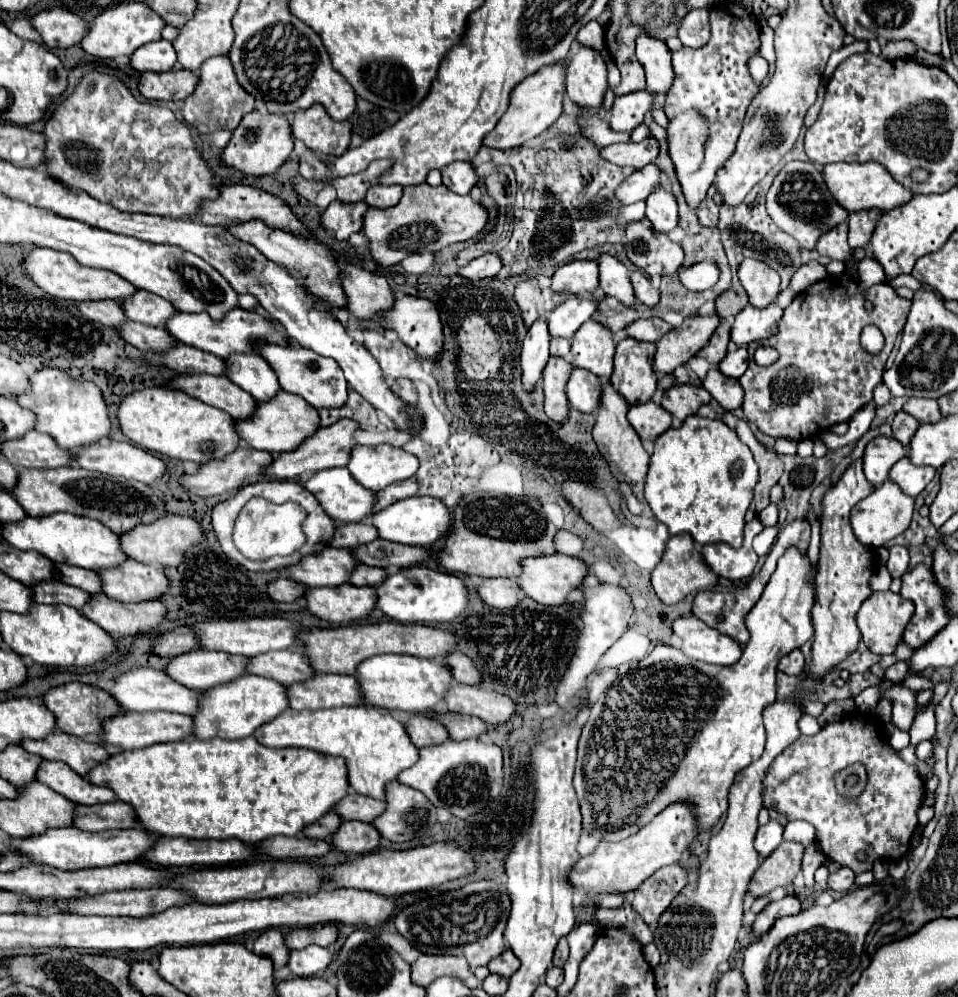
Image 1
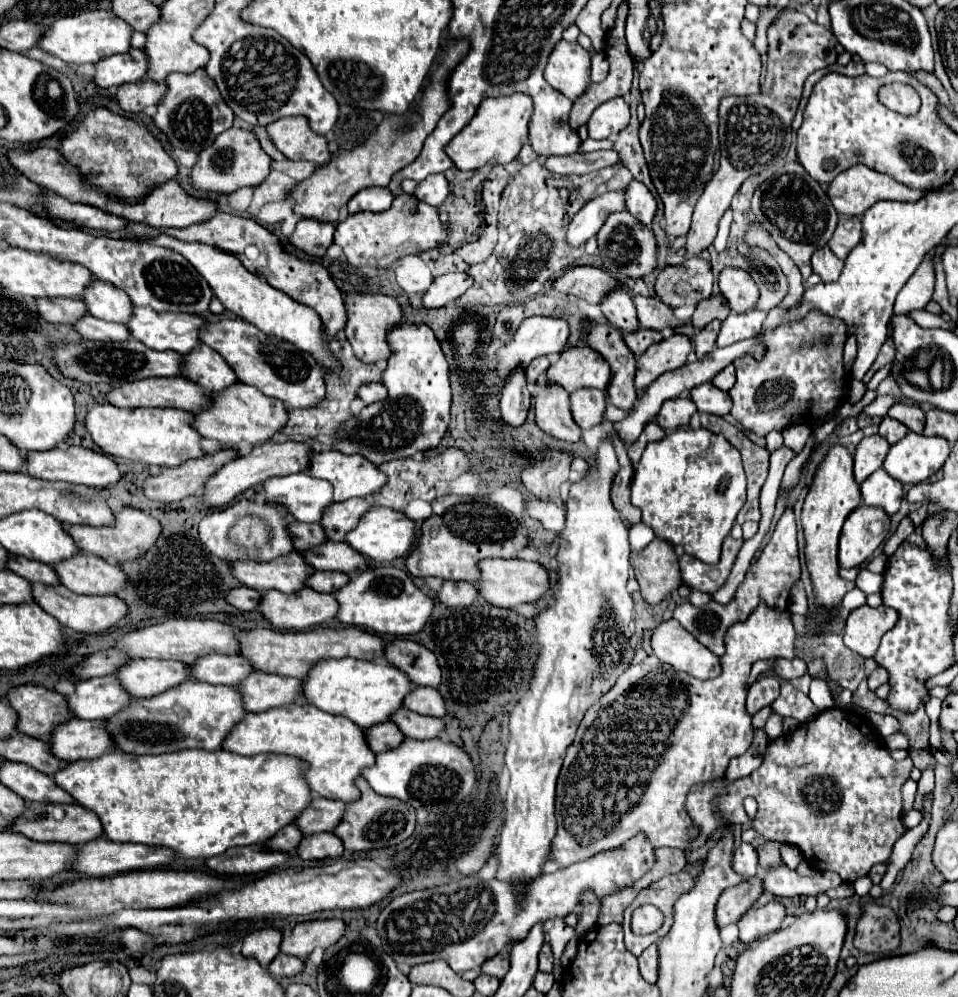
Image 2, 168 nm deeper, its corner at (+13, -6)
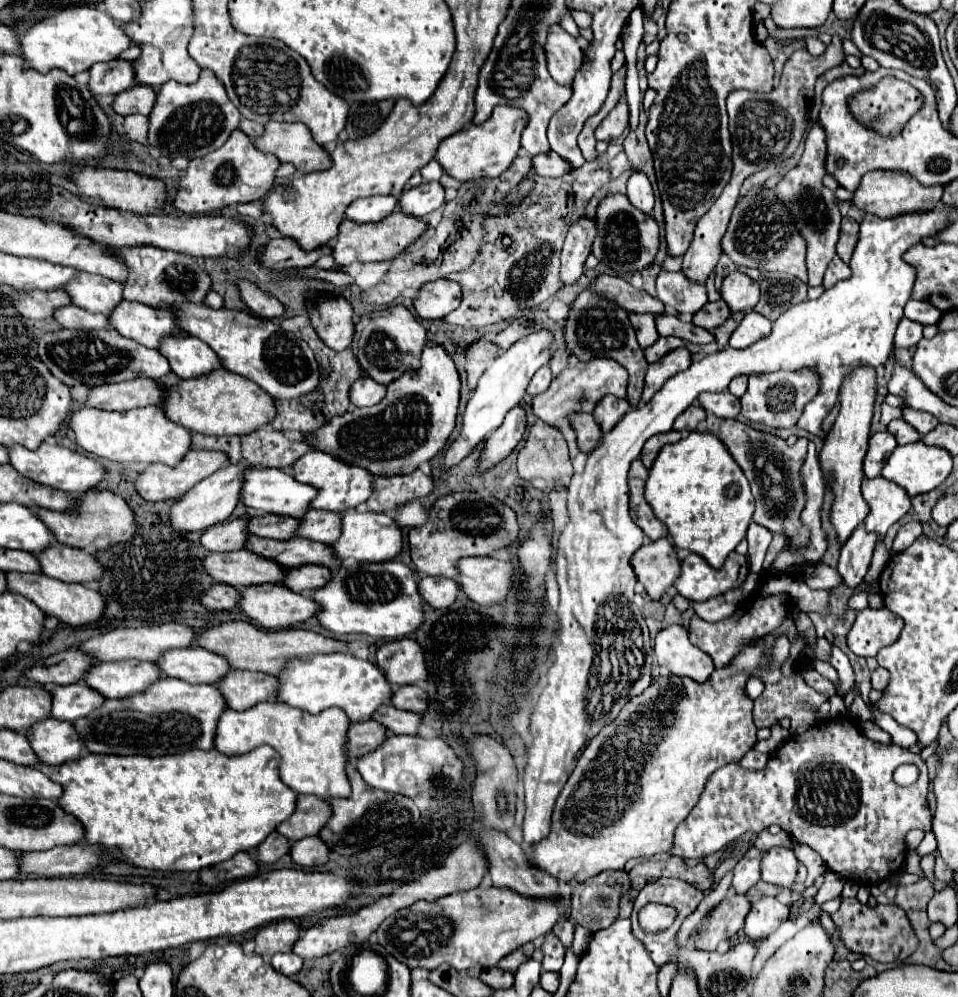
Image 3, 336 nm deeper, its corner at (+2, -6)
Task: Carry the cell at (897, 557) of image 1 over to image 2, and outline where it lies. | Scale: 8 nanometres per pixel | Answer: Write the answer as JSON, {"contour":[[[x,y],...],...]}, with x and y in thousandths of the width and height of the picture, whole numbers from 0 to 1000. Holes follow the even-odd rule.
{"contour":[[[899,572],[899,576],[895,578],[895,584],[892,584],[892,588],[899,590],[903,596],[920,594],[920,586],[922,586],[922,576],[911,576],[907,572]]]}

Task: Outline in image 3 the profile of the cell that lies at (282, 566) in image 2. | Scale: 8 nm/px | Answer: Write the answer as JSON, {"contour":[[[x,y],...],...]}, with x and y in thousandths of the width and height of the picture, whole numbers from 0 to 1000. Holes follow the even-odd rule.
{"contour":[[[259,552],[246,554],[221,554],[211,562],[213,574],[223,580],[223,584],[238,586],[244,590],[292,584],[294,568],[288,564],[278,564]]]}

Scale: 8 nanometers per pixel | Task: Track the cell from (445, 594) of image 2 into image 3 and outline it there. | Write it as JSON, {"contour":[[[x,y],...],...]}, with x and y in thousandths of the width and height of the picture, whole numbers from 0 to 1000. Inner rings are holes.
{"contour":[[[441,580],[436,584],[436,592],[438,598],[443,600],[443,604],[455,612],[468,610],[476,598],[480,596],[480,588],[476,588],[474,582],[470,580]]]}

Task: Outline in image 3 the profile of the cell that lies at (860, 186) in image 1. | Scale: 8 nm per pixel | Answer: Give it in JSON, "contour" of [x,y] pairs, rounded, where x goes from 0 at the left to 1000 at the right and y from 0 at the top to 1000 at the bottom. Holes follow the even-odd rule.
{"contour":[[[912,171],[902,175],[896,191],[891,193],[891,207],[896,207],[902,213],[914,215],[919,219],[935,219],[942,215],[954,215],[954,213],[969,213],[979,207],[983,199],[983,187],[962,187],[952,179],[950,175],[942,175],[935,171]]]}

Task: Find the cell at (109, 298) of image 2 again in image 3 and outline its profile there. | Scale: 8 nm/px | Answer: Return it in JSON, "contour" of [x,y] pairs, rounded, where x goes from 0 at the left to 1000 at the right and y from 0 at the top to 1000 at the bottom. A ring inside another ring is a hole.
{"contour":[[[81,273],[73,283],[67,285],[67,291],[77,307],[88,309],[92,313],[115,315],[117,307],[127,301],[129,287],[113,279],[104,279],[102,275]]]}

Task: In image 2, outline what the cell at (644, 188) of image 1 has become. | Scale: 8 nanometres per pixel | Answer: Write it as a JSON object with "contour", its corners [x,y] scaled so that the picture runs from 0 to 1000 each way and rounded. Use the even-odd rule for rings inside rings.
{"contour":[[[636,191],[619,201],[615,201],[596,221],[592,231],[592,243],[604,247],[625,233],[632,219],[638,213],[652,211],[652,191]]]}

